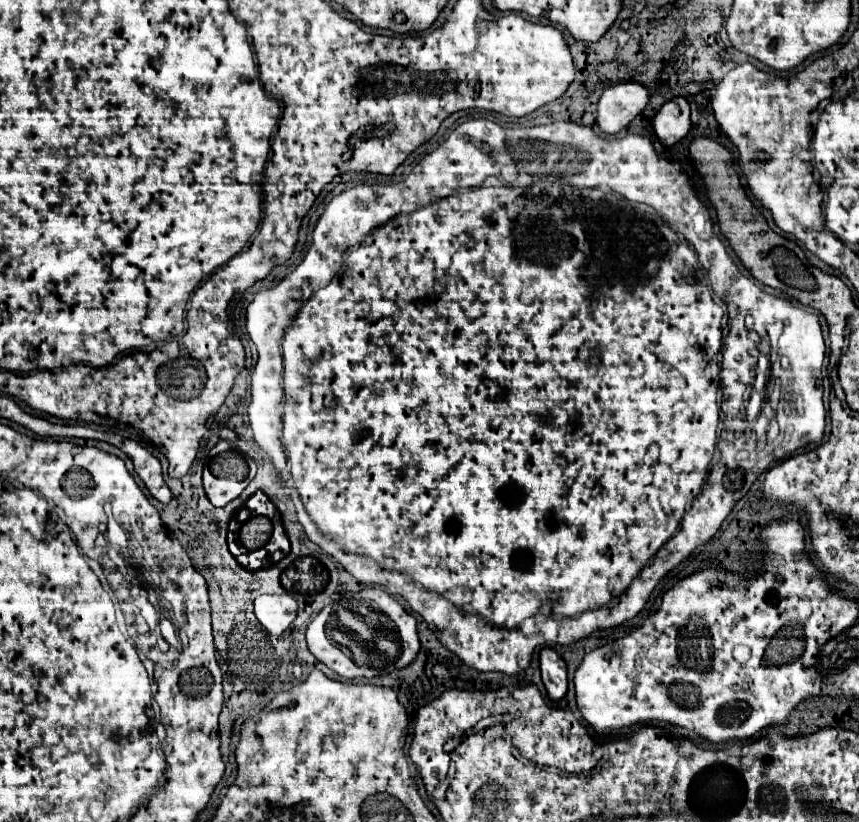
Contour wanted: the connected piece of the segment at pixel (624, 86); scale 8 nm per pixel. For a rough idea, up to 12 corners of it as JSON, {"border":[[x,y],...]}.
{"border":[[641,84],[607,86],[597,104],[597,126],[617,134],[643,112]]}

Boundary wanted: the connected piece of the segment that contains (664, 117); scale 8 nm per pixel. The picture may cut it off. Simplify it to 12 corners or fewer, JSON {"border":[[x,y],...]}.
{"border":[[673,98],[651,120],[663,146],[691,128],[689,102]]}

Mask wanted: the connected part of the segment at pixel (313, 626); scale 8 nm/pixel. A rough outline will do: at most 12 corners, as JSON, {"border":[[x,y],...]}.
{"border":[[329,606],[307,626],[311,654],[339,676],[375,678],[327,636]]}

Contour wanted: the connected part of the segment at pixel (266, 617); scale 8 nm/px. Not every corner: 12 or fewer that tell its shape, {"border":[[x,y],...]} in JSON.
{"border":[[291,596],[255,598],[255,616],[279,636],[297,616]]}

